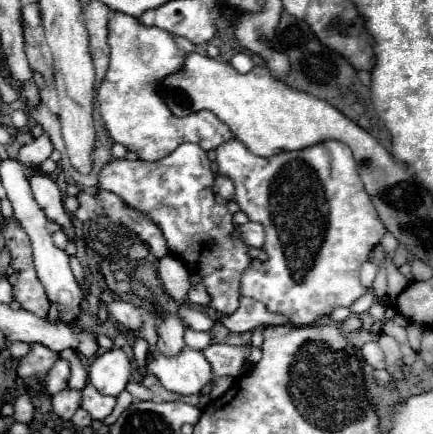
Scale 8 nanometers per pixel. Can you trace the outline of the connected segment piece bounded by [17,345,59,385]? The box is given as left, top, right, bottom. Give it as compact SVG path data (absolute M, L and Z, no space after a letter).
M31 345L31 353L19 361L17 375L23 377L27 385L35 383L35 377L43 379L57 359L59 359L59 355L53 353L53 351L49 351L47 347L43 347L43 345Z

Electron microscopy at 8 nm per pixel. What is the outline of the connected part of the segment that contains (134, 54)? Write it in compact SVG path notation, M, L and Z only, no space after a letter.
M115 13L115 17L109 21L109 47L111 63L101 87L97 89L97 103L103 123L115 143L135 151L143 161L159 161L181 143L197 143L205 151L211 151L223 141L231 141L235 137L231 129L211 111L175 117L159 95L157 87L163 77L179 73L185 61L185 55L179 53L171 33L157 27L145 27L131 15Z

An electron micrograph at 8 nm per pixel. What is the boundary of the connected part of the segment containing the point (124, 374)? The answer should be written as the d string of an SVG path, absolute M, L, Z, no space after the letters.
M109 349L99 355L89 369L89 383L103 395L117 397L131 375L131 363L123 349Z

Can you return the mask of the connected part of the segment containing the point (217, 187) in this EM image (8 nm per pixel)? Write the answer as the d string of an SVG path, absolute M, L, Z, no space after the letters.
M215 177L215 183L213 183L213 191L217 195L221 195L223 199L231 201L235 197L235 185L227 179L227 177Z

